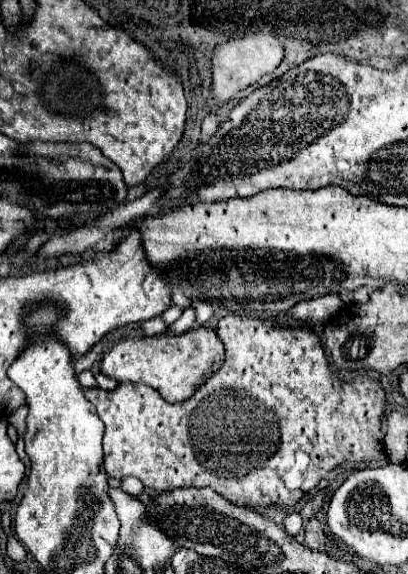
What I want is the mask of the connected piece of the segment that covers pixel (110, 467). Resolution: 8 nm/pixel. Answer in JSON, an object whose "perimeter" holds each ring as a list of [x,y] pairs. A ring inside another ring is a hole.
{"perimeter":[[[225,315],[217,323],[217,335],[225,345],[225,361],[219,371],[215,371],[187,401],[169,405],[161,395],[145,385],[145,383],[121,383],[115,391],[103,391],[103,389],[83,389],[85,397],[93,401],[97,407],[97,413],[101,421],[105,423],[105,437],[103,437],[103,449],[105,449],[105,471],[109,477],[123,479],[123,477],[137,477],[145,483],[147,489],[155,491],[173,491],[179,487],[211,487],[219,495],[225,495],[231,503],[239,503],[245,507],[293,507],[303,495],[307,495],[313,487],[319,485],[319,481],[335,467],[339,467],[345,461],[377,461],[383,453],[383,441],[381,441],[381,419],[385,415],[385,389],[381,387],[381,381],[367,375],[357,375],[349,381],[341,381],[331,373],[329,361],[325,357],[323,345],[319,335],[311,327],[287,327],[277,321],[261,319],[261,317],[249,317],[249,315]]]}

